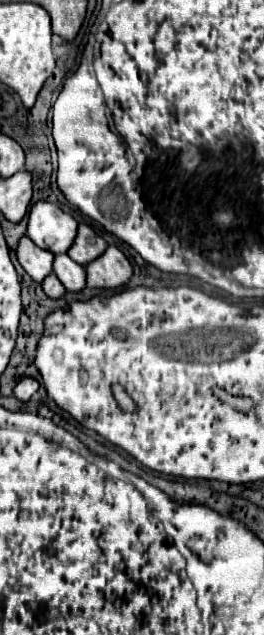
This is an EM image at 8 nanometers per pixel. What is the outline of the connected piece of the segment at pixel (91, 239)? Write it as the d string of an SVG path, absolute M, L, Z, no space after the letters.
M79 224L75 242L71 244L71 250L67 254L77 264L85 266L87 262L99 258L99 254L103 254L105 248L107 248L107 242L101 236L97 236L89 224Z

